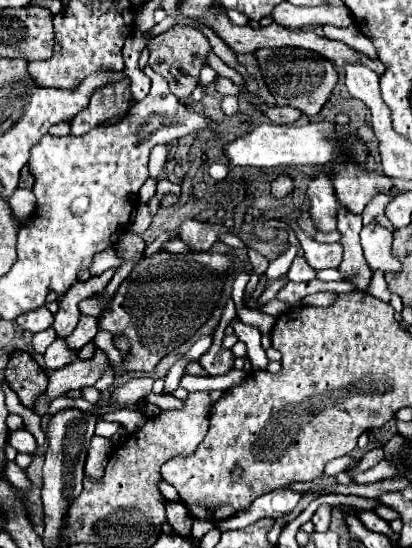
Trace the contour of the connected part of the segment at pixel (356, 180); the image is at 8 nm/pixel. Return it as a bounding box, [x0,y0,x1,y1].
[335,164,395,214]

